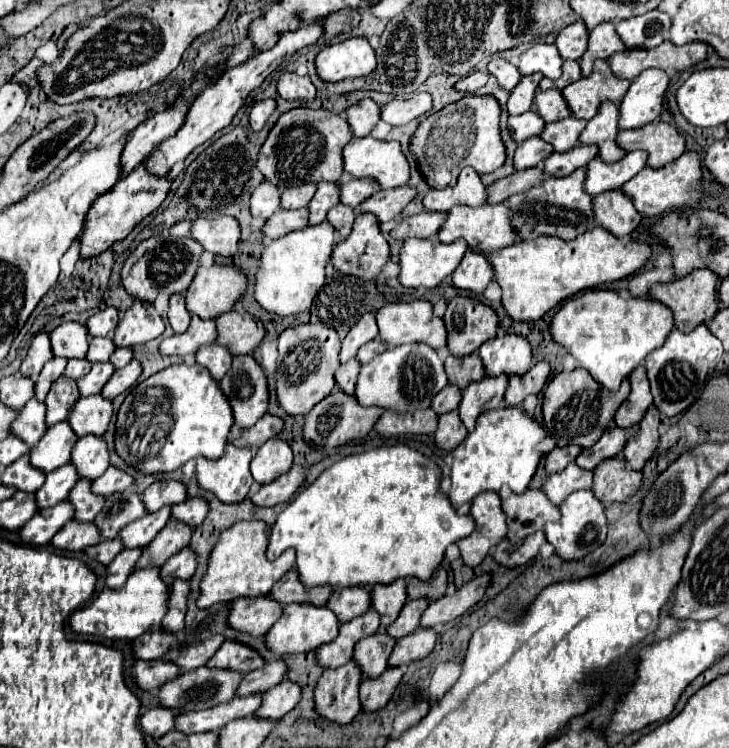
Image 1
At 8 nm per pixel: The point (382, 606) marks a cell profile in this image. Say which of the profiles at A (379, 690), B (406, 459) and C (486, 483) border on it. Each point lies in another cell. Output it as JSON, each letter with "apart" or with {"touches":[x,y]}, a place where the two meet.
{"A":"apart","B":{"touches":[389,582]},"C":"apart"}

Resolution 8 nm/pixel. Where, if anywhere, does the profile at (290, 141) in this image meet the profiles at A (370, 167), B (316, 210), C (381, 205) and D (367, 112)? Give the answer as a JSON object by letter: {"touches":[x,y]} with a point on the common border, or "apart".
{"A":{"touches":[342,155]},"B":{"touches":[327,181]},"C":"apart","D":{"touches":[349,124]}}

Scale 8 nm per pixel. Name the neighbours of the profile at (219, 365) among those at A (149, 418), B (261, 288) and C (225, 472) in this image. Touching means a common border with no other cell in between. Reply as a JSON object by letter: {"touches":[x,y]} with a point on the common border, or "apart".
{"A":{"touches":[207,369]},"B":"apart","C":"apart"}

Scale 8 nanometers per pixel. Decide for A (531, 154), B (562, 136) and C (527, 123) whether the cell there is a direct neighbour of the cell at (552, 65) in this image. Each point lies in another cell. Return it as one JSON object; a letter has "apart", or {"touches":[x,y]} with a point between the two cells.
{"A":"apart","B":"apart","C":"apart"}

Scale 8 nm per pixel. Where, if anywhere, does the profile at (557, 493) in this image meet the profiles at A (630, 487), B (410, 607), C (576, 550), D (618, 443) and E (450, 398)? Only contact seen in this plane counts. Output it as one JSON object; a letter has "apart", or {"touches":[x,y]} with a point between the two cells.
{"A":{"touches":[592,479]},"B":"apart","C":{"touches":[574,491]},"D":{"touches":[583,466]},"E":"apart"}

